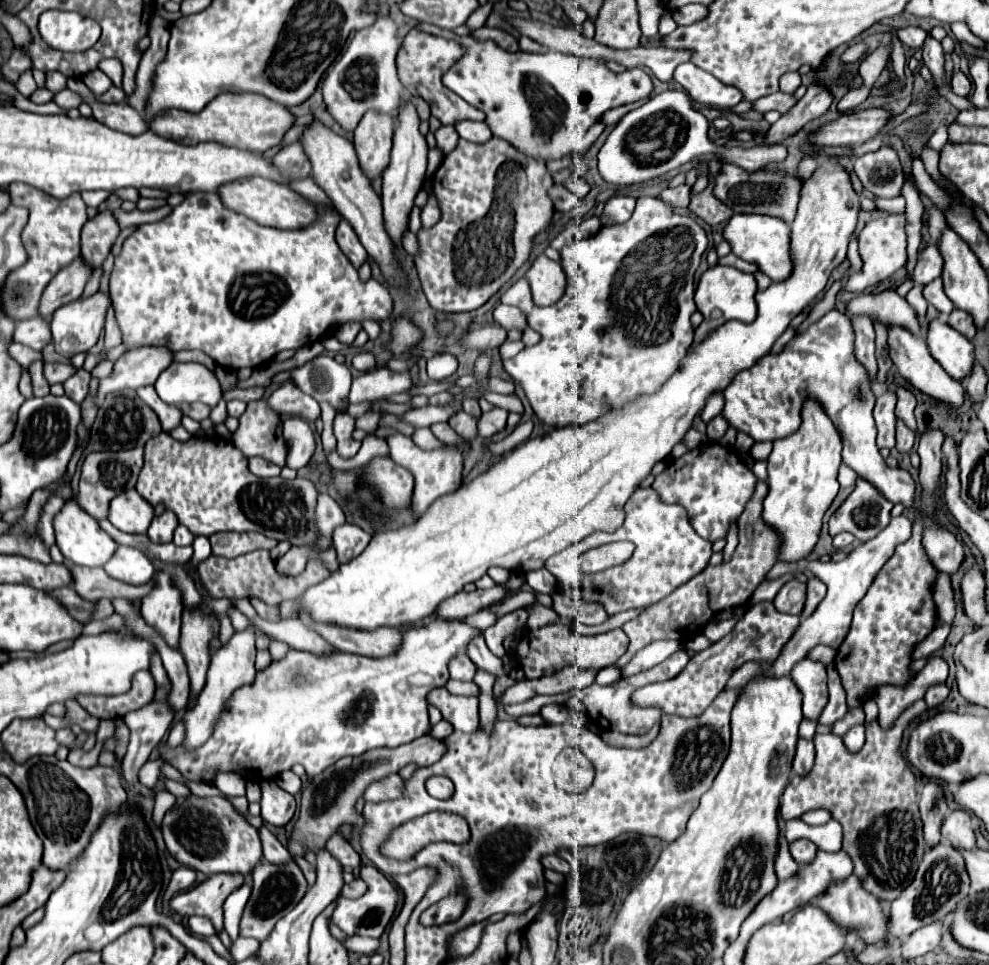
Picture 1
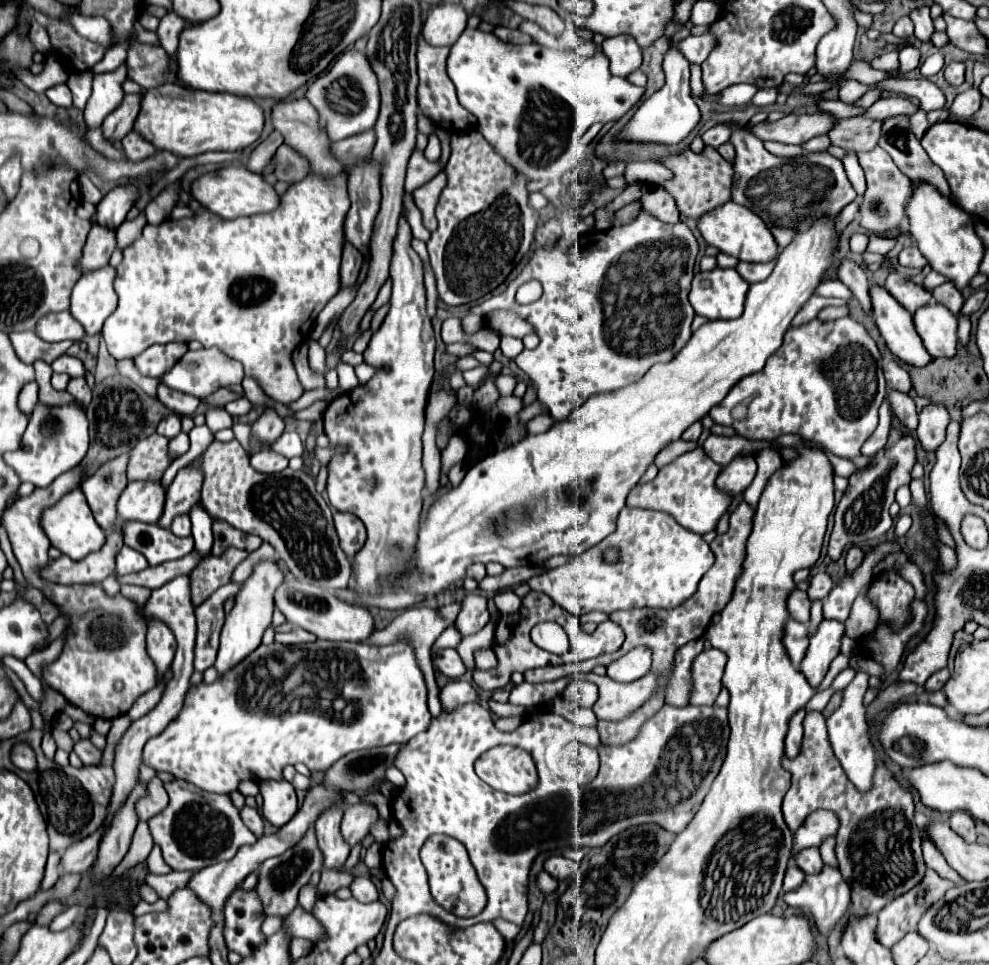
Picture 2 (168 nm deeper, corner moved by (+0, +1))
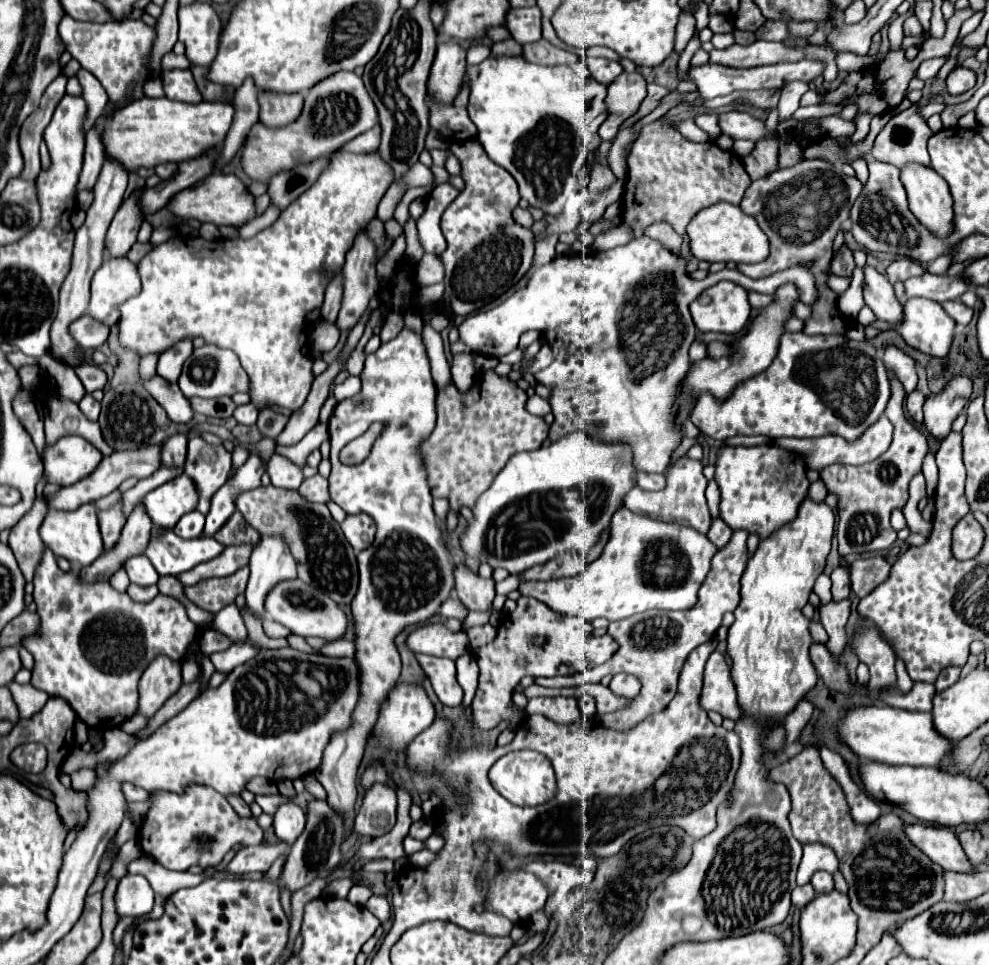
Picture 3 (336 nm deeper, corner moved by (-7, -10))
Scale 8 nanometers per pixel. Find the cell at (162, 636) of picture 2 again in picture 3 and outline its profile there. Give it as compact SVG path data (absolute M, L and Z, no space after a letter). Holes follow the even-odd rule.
M158 656L150 662L140 678L140 700L136 714L154 716L156 710L182 686L180 664L168 656Z

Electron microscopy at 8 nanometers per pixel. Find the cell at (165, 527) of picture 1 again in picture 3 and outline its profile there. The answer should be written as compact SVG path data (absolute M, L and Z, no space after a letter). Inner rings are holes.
M198 434L188 440L188 458L184 472L194 480L200 492L198 510L202 514L208 512L208 502L214 492L228 480L230 460L232 456L224 446L210 446Z

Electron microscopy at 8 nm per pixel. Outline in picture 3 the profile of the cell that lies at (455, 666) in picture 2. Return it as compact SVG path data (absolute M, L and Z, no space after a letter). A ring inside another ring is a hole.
M414 654L420 668L426 672L426 676L432 682L432 688L442 704L446 706L460 706L462 704L462 688L456 680L456 666L454 660L438 658L438 656L426 656L426 654Z

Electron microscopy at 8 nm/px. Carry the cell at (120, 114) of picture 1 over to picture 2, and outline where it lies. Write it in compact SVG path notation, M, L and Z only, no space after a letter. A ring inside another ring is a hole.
M131 129L123 139L121 139L121 143L123 143L123 151L125 151L125 155L129 157L129 159L133 159L133 161L139 161L139 159L143 159L143 157L149 157L149 155L153 155L157 149L149 143L149 141L145 141L143 137L141 137L141 133L137 133L135 129Z

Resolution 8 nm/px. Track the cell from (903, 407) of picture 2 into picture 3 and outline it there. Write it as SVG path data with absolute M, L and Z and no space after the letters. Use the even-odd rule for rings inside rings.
M918 390L910 392L908 398L906 398L906 410L910 414L910 418L916 422L916 424L922 424L922 406L924 406L924 400L926 396Z

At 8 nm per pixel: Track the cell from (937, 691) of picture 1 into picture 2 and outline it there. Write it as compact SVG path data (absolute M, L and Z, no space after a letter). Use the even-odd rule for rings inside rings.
M941 669L939 673L933 673L933 675L925 681L923 689L925 689L925 691L939 691L939 689L945 685L947 679L949 679L949 669Z

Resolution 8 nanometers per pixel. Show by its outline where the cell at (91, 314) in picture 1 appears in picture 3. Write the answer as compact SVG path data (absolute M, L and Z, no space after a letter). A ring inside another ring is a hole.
M106 258L92 278L92 298L88 314L112 326L120 318L118 306L140 292L140 276L134 262L124 258Z

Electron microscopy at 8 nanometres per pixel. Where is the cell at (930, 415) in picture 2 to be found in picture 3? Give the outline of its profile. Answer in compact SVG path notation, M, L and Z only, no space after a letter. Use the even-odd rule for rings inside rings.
M966 374L952 376L946 382L944 390L940 390L938 394L932 394L924 404L926 430L940 440L948 436L952 422L968 404L970 394L972 394L972 378L968 378Z

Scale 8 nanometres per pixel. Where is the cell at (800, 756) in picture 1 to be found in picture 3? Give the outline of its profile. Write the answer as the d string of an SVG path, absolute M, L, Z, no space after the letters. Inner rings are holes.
M802 698L802 700L796 704L796 708L786 714L786 718L784 718L784 728L786 728L786 742L788 742L788 744L794 742L794 740L798 740L802 728L808 724L808 720L810 720L810 716L812 716L812 710L814 710L814 706L812 706L806 698Z

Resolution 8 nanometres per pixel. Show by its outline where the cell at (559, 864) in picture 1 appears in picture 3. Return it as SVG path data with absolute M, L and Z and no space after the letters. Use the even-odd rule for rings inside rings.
M532 862L528 866L550 890L570 890L574 886L588 888L594 880L594 872L580 866L570 866L562 862Z

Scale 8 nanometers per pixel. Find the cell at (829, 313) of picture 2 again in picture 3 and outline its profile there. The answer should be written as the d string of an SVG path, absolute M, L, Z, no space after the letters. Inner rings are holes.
M908 298L904 302L904 320L900 320L900 323L891 324L877 320L870 326L880 330L894 330L906 340L908 346L912 346L912 348L916 348L924 354L944 358L948 354L948 348L950 348L950 342L952 342L954 324L956 322L944 312L944 308L938 302L932 302L928 298Z

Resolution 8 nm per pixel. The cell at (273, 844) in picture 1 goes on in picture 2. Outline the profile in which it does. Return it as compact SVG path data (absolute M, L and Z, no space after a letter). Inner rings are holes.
M245 805L245 807L241 809L241 819L243 819L243 823L251 829L253 835L263 837L263 819L261 819L261 815L259 815L257 809L251 809L251 807Z

